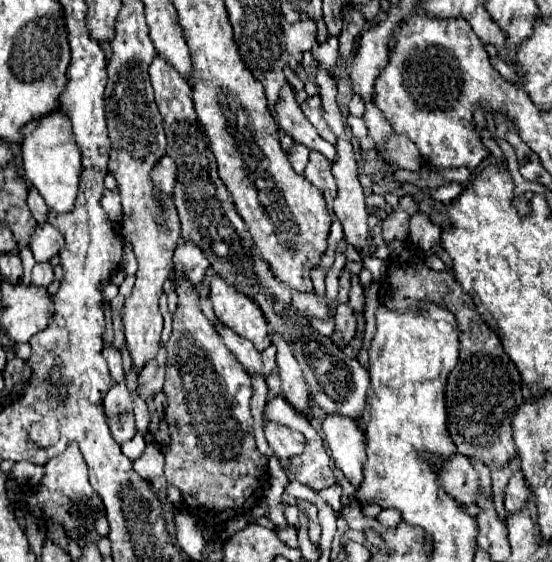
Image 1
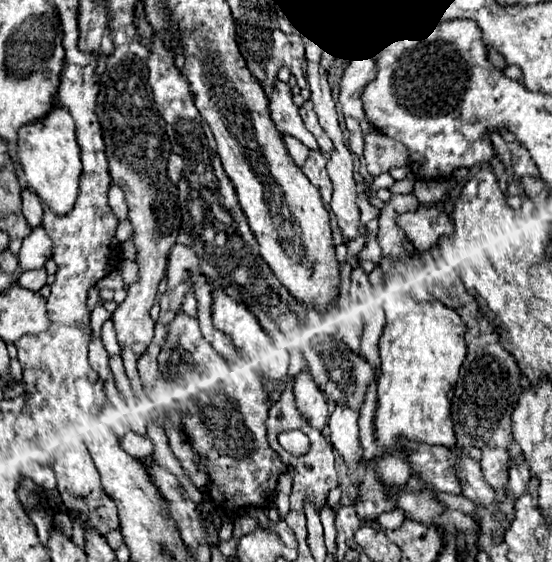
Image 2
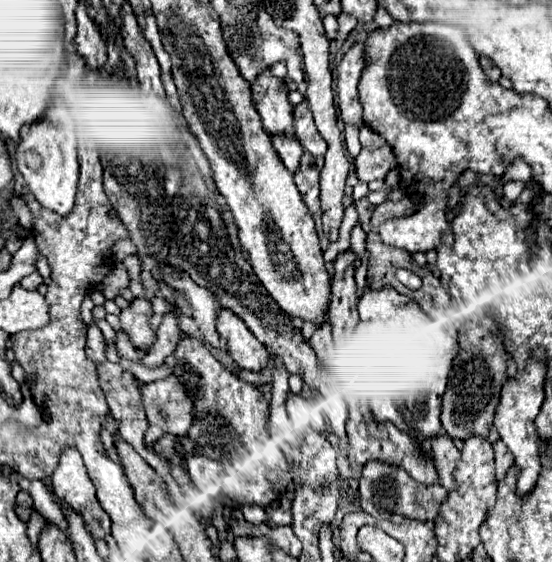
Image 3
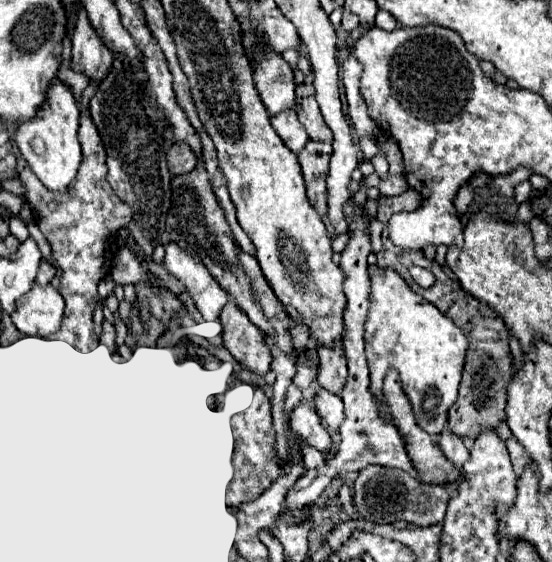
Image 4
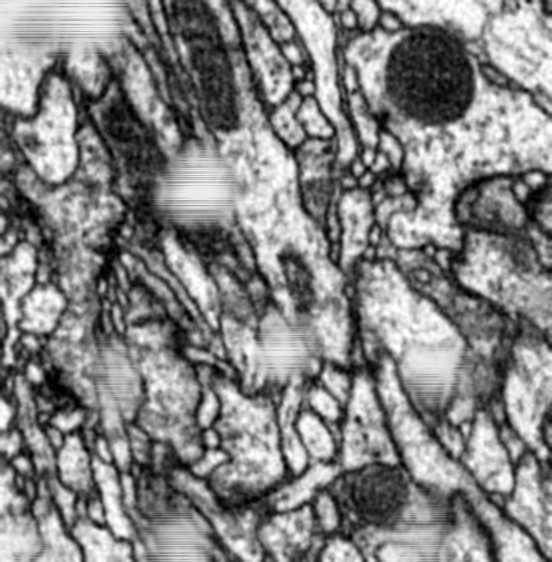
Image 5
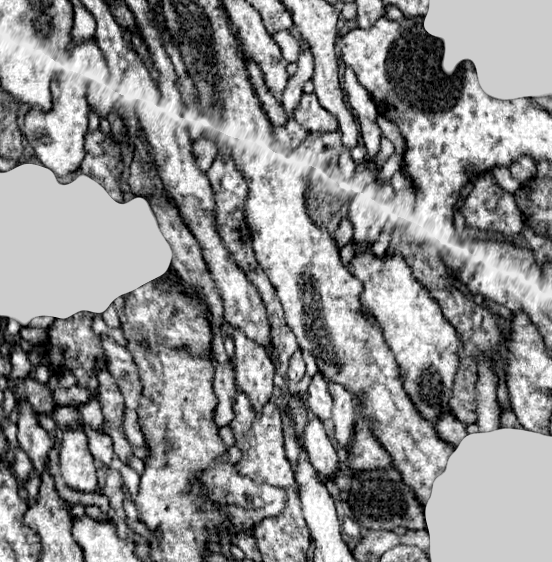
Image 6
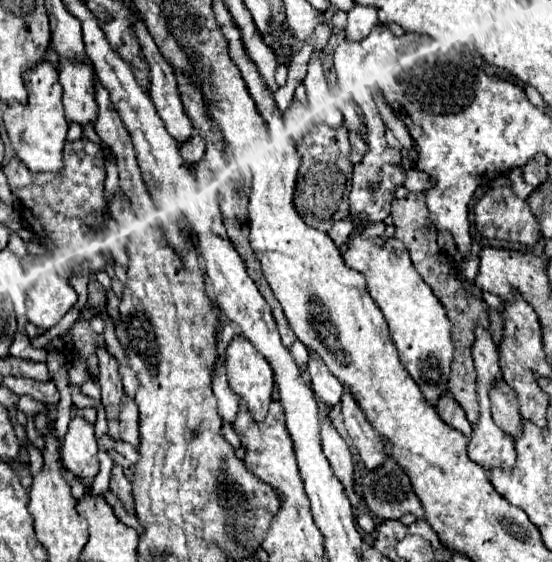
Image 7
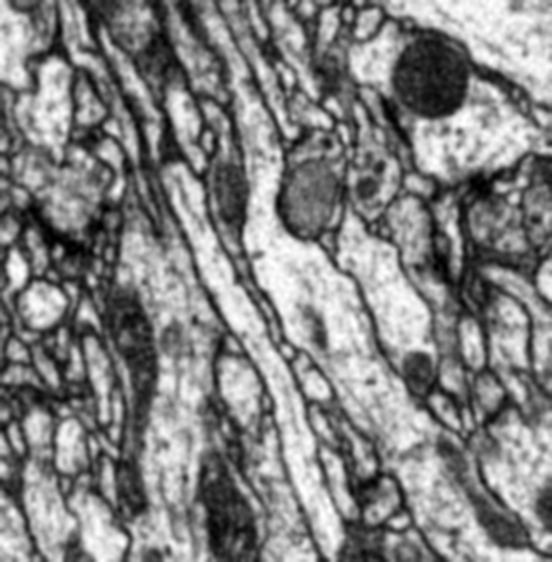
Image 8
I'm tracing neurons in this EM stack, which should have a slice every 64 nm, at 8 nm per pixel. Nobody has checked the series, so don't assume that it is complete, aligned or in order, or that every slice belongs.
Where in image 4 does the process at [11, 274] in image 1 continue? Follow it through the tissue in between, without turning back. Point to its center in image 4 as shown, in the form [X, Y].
[7, 247]

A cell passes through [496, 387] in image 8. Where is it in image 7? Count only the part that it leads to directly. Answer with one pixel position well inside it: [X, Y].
[506, 414]

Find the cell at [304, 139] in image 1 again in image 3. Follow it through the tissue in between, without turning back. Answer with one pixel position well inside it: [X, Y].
[270, 96]

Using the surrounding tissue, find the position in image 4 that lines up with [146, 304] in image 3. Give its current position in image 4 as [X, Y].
[152, 293]

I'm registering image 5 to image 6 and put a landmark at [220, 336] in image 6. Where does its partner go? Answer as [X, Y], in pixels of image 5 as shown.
[208, 330]

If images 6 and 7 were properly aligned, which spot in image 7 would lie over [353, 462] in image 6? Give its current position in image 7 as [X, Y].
[365, 452]

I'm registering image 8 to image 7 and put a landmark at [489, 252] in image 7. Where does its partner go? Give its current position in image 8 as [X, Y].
[481, 256]

